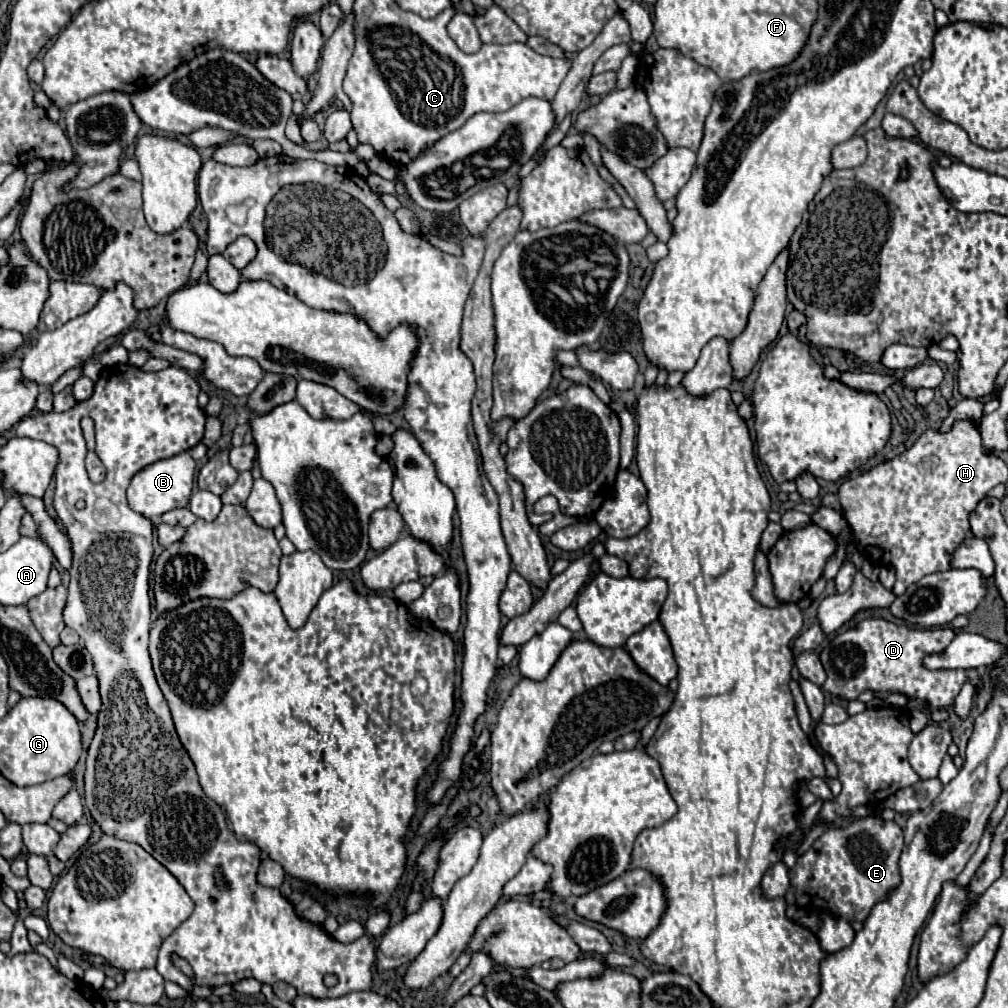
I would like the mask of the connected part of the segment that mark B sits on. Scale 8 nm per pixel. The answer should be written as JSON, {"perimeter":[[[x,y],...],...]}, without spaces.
{"perimeter":[[[188,452],[176,454],[172,458],[164,458],[158,462],[152,462],[150,466],[144,466],[130,482],[128,486],[128,504],[132,510],[156,520],[160,514],[174,510],[174,508],[184,508],[188,506],[190,492],[192,492],[192,480],[194,480],[194,460]]]}

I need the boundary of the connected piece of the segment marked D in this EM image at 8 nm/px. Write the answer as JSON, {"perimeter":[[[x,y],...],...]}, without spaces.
{"perimeter":[[[866,618],[858,626],[836,634],[820,652],[822,666],[826,670],[826,682],[822,684],[832,696],[854,700],[864,690],[872,692],[898,692],[908,698],[920,698],[930,702],[932,708],[950,710],[956,694],[966,680],[978,682],[976,670],[928,670],[922,660],[934,652],[946,650],[954,640],[952,628],[920,630],[906,624],[894,624],[884,618]]]}

